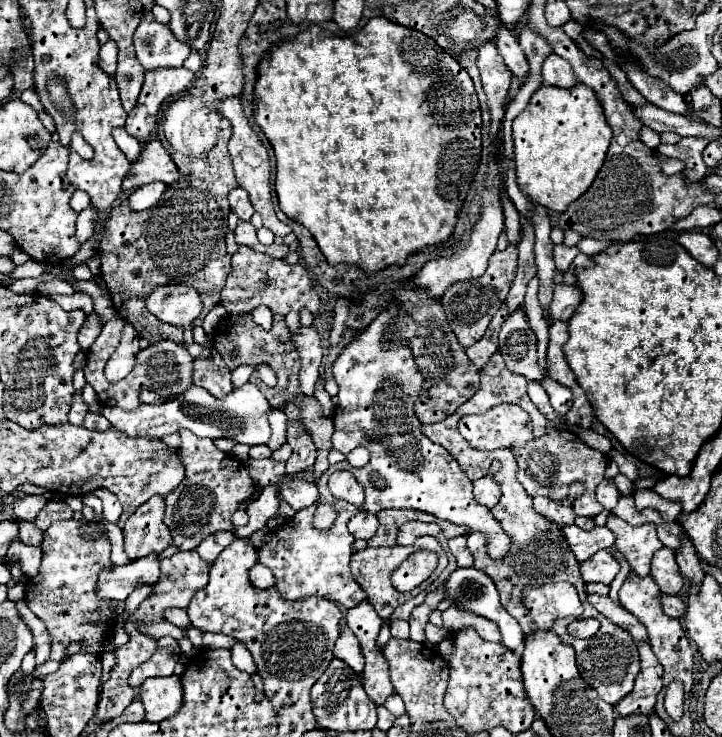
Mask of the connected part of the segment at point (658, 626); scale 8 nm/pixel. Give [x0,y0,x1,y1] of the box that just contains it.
[620,572,694,690]

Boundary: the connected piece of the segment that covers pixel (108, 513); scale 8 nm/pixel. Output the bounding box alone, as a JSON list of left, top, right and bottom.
[96,488,122,522]

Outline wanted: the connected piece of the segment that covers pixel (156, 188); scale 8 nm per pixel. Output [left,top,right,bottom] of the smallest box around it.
[130,182,166,210]

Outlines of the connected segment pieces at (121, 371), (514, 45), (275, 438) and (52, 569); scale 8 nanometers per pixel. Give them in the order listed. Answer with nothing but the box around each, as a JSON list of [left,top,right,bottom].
[[104,322,140,382],[494,26,528,82],[268,408,286,450],[26,520,114,660]]

